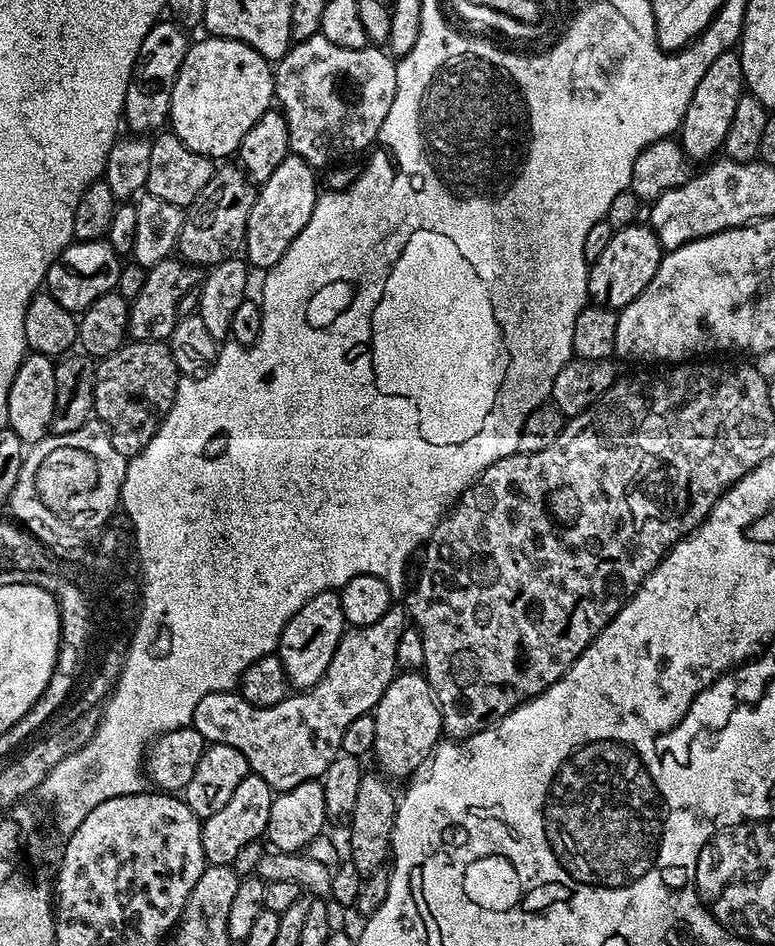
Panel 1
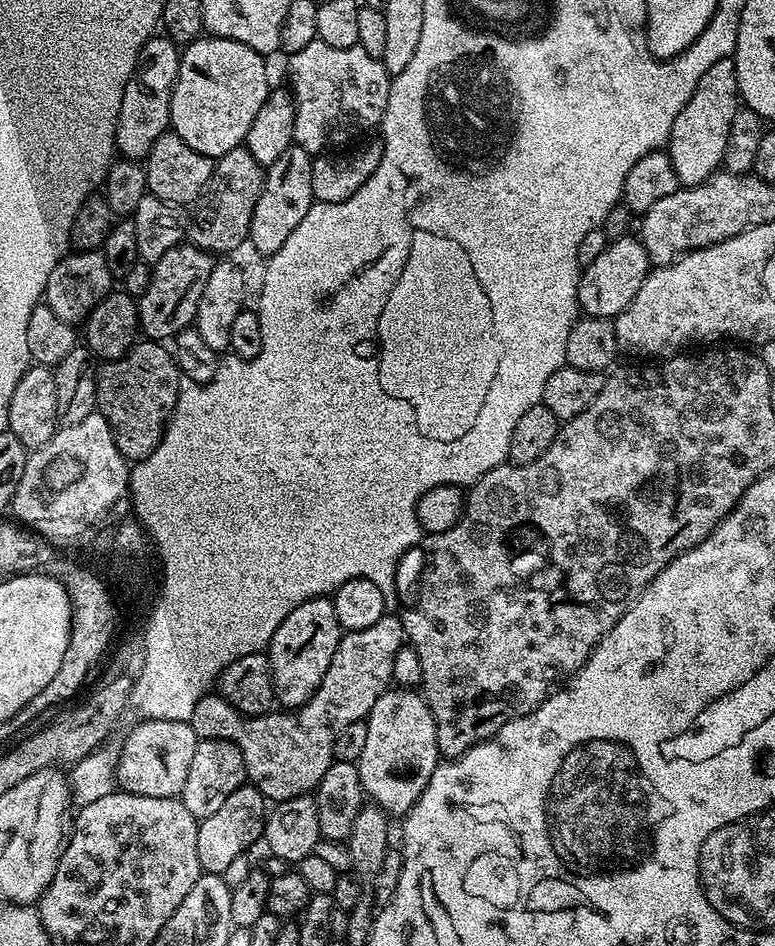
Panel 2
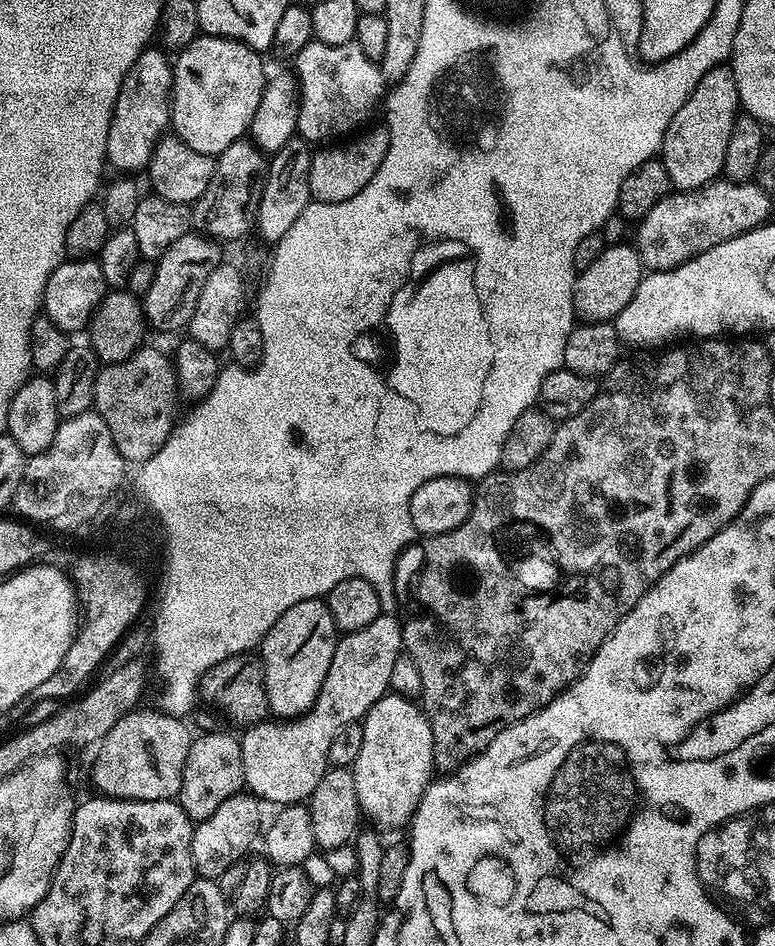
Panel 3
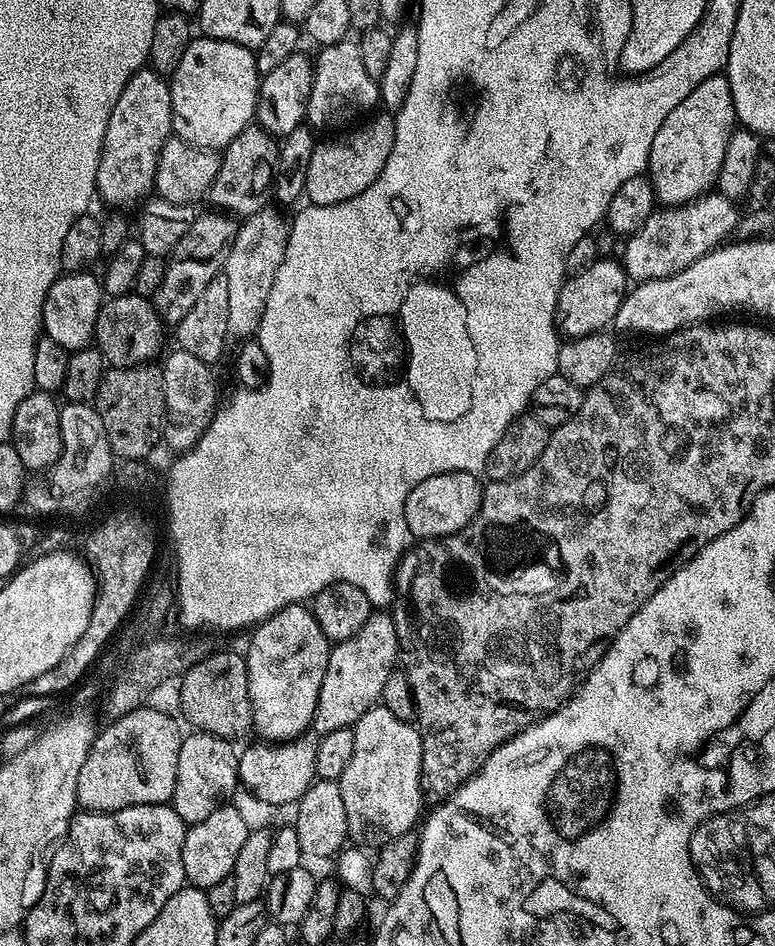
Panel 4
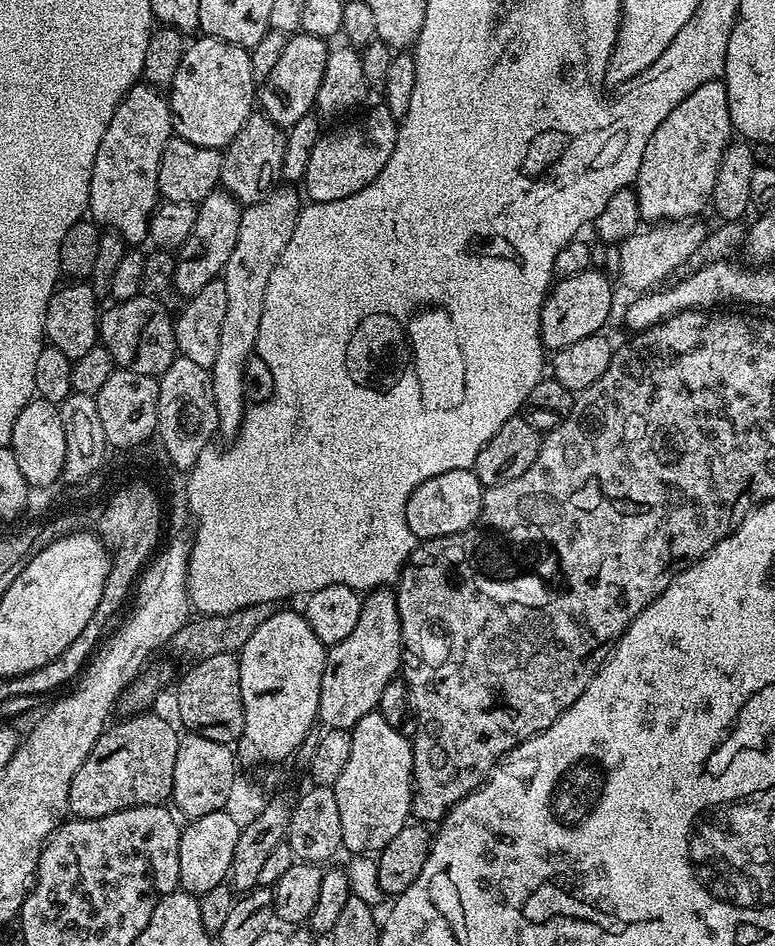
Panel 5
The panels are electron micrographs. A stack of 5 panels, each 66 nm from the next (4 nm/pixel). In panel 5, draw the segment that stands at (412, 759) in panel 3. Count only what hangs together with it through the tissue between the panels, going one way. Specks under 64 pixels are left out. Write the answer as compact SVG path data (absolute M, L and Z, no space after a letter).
M377 710L366 714L350 729L350 759L334 786L343 831L343 849L353 855L374 854L385 848L408 823L412 811L412 741L399 728L390 726Z

